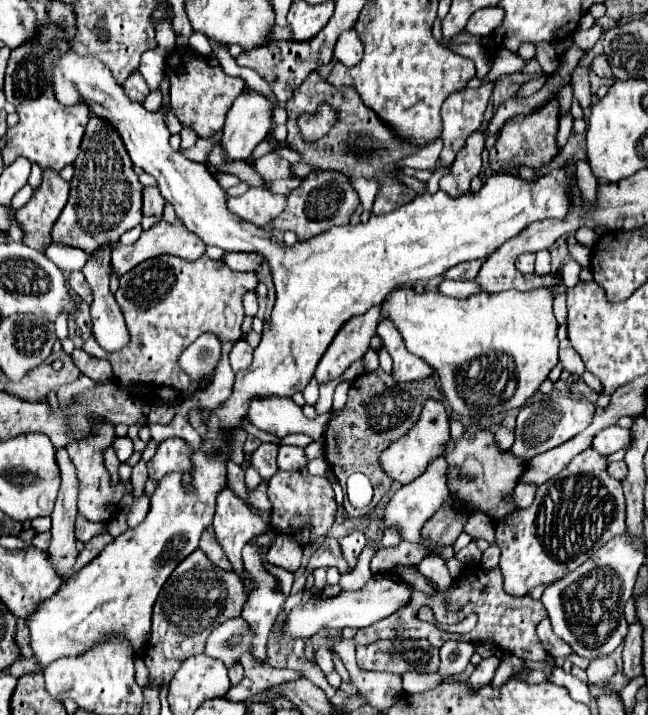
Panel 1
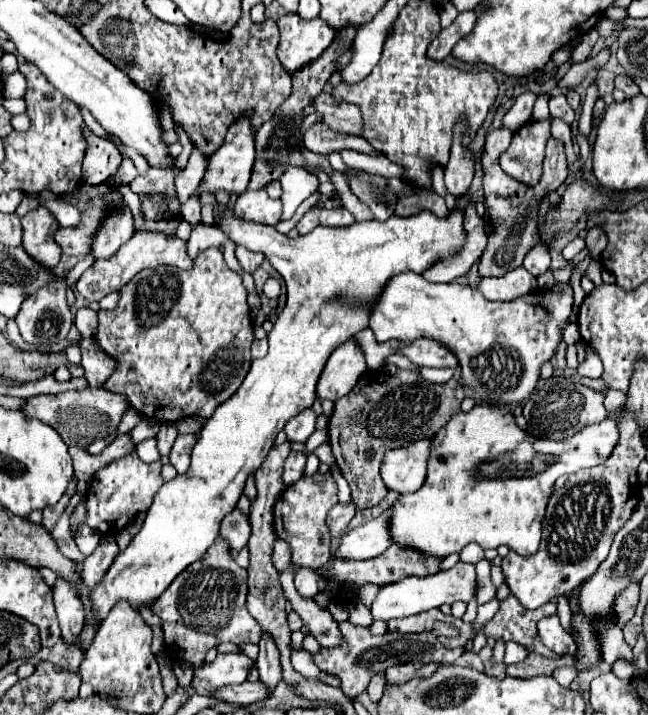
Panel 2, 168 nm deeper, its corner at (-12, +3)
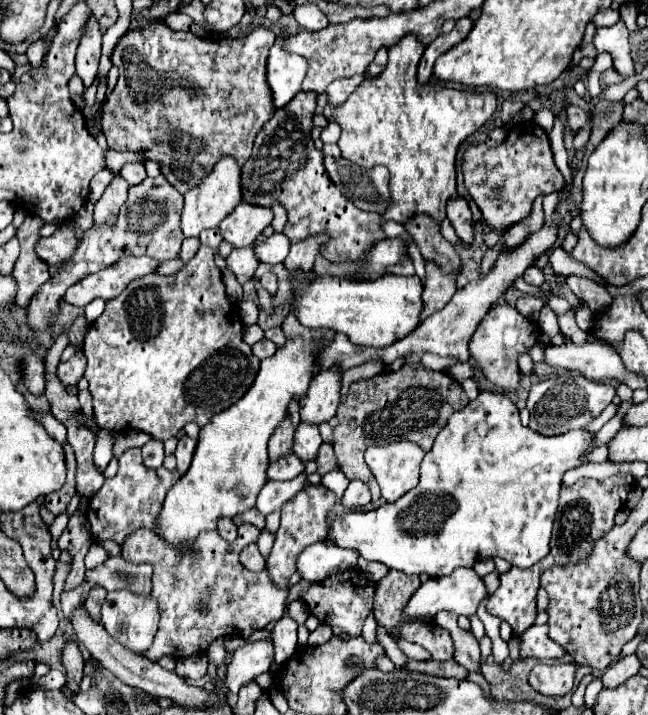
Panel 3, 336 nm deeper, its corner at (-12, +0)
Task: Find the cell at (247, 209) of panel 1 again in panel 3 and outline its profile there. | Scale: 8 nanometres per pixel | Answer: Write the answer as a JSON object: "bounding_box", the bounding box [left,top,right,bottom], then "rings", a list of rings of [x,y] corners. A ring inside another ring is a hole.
{"bounding_box":[218,202,272,248],"rings":[[[240,202],[218,228],[226,242],[232,242],[236,248],[244,248],[252,246],[254,238],[266,226],[270,226],[270,222],[272,222],[272,208]]]}

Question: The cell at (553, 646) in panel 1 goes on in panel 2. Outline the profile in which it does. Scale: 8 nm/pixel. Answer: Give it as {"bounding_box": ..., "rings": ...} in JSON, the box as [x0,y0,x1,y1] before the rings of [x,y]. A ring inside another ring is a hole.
{"bounding_box":[538,617,576,655],"rings":[[[546,617],[538,621],[538,639],[554,653],[558,655],[574,655],[576,653],[576,643],[570,637],[568,631],[560,625],[558,617]]]}

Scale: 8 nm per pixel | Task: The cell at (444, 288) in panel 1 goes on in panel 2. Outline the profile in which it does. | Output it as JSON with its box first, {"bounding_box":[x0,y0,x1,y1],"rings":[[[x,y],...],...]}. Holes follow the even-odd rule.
{"bounding_box":[478,267,538,301],"rings":[[[518,267],[504,277],[484,277],[478,289],[490,301],[514,301],[516,297],[536,293],[538,283],[524,267]]]}

